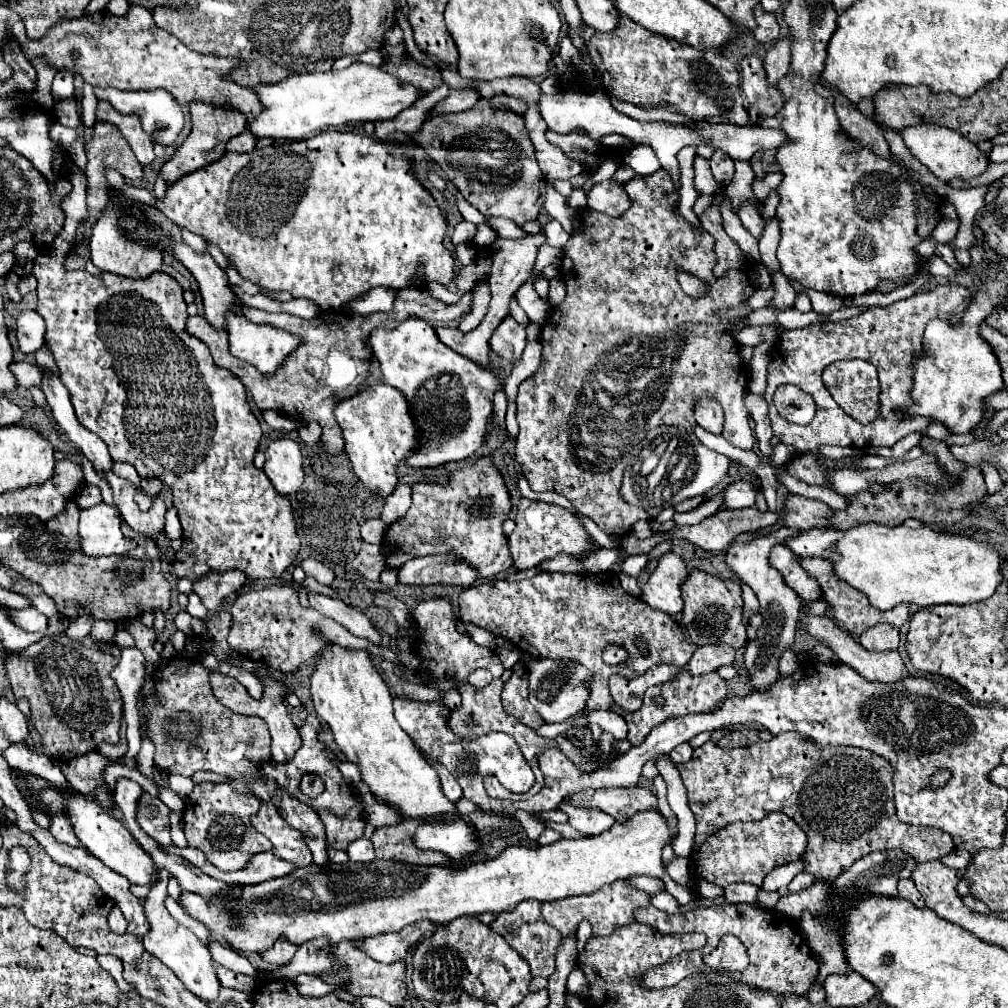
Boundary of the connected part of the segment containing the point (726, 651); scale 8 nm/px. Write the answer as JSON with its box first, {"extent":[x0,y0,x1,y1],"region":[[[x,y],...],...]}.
{"extent":[686,645,734,675],"region":[[[706,645],[698,647],[692,659],[686,663],[686,671],[690,675],[704,675],[716,671],[722,665],[730,665],[734,661],[734,649],[730,645]]]}

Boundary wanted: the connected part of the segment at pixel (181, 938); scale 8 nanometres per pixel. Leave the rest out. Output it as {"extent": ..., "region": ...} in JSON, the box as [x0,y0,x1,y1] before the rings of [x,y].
{"extent":[144,869,220,1001],"region":[[[161,869],[160,881],[152,887],[152,891],[148,893],[148,897],[144,901],[144,911],[146,911],[146,917],[152,927],[150,933],[144,937],[144,947],[150,955],[160,959],[168,969],[174,971],[174,975],[184,983],[184,987],[188,991],[192,991],[202,1001],[216,1001],[218,991],[220,991],[220,981],[216,977],[216,967],[210,957],[210,951],[196,939],[196,935],[190,929],[180,925],[164,907],[169,876],[171,875],[166,869]]]}

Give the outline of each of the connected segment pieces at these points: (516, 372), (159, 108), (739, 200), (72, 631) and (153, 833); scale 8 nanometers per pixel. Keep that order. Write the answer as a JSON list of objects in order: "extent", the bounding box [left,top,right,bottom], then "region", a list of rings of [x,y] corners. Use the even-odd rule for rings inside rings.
[{"extent":[504,341,542,399],"region":[[[528,341],[520,361],[514,363],[514,369],[510,373],[510,377],[504,381],[504,393],[510,399],[510,389],[516,389],[524,379],[532,377],[542,361],[542,345],[540,341]]]},{"extent":[94,89,184,145],"region":[[[94,89],[94,95],[98,101],[108,101],[118,113],[136,113],[142,121],[142,127],[146,129],[146,133],[152,137],[154,143],[172,145],[178,133],[182,131],[182,125],[184,125],[182,107],[164,89],[154,89],[154,93],[126,93],[126,91],[116,91],[116,89]]]},{"extent":[724,161,756,209],"region":[[[734,161],[736,175],[728,187],[724,187],[724,195],[730,197],[734,209],[738,209],[744,201],[756,201],[752,193],[752,181],[754,181],[754,171],[748,161]]]},{"extent":[66,615,96,639],"region":[[[80,615],[78,619],[70,621],[70,625],[68,625],[68,629],[66,629],[66,635],[68,635],[70,639],[82,639],[82,637],[86,637],[86,635],[90,633],[90,627],[92,627],[94,621],[96,621],[96,619],[90,617],[90,615]]]},{"extent":[138,799,172,847],"region":[[[144,799],[138,801],[138,823],[146,834],[152,837],[159,845],[168,847],[172,845],[170,834],[170,821],[168,821],[168,807],[158,799]]]}]

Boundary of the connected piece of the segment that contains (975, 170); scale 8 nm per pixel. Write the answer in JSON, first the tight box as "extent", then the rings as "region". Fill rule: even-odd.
{"extent":[900,123,990,183],"region":[[[920,123],[914,125],[910,129],[902,129],[900,131],[906,147],[912,151],[912,155],[926,165],[942,183],[950,183],[952,179],[974,179],[980,173],[986,171],[990,157],[988,153],[980,151],[974,143],[970,143],[966,137],[962,137],[958,131],[948,129],[948,127],[940,127],[940,125],[930,125],[930,123]]]}

